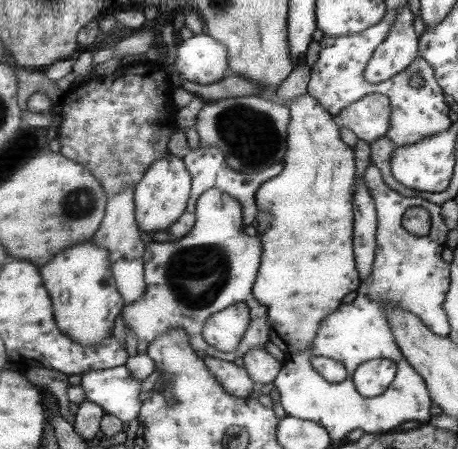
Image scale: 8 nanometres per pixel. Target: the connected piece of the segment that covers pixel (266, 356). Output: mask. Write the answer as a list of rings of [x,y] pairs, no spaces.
[[[260,345],[250,349],[243,359],[245,370],[258,387],[273,383],[283,365]]]

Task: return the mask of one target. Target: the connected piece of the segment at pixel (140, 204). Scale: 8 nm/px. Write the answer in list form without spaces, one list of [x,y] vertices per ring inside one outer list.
[[[170,154],[160,161],[150,165],[142,180],[134,188],[134,206],[136,207],[136,223],[148,234],[155,231],[168,230],[170,225],[184,216],[192,199],[193,177],[189,173],[188,165],[184,158]]]

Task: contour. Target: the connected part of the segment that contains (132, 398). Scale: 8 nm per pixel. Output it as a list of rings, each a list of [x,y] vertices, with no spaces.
[[[115,366],[80,375],[80,387],[88,401],[101,406],[105,413],[114,414],[126,426],[141,412],[142,383],[133,377],[129,367]]]

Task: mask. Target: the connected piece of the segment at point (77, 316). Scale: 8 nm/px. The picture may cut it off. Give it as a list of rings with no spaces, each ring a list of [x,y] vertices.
[[[90,240],[76,246],[73,245],[70,249],[57,254],[57,257],[52,262],[40,266],[44,286],[48,288],[53,300],[53,311],[56,312],[57,325],[71,339],[85,347],[98,345],[100,341],[104,341],[106,337],[112,335],[110,330],[114,328],[114,320],[120,314],[120,310],[125,308],[125,300],[122,300],[121,291],[117,289],[109,257],[110,254],[106,248],[102,248]]]

